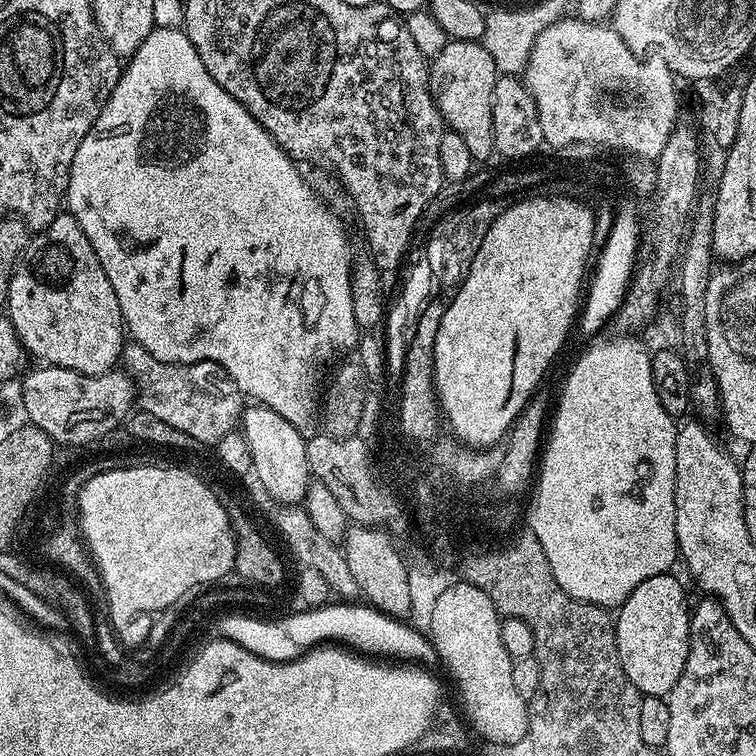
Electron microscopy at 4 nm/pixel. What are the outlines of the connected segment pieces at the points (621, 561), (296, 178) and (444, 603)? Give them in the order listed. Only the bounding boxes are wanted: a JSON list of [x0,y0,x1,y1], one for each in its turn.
[[526,334,678,610],[66,27,362,435],[430,582,528,743]]

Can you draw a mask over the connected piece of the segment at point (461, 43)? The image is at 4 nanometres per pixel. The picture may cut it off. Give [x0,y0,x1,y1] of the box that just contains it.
[428,39,498,161]

